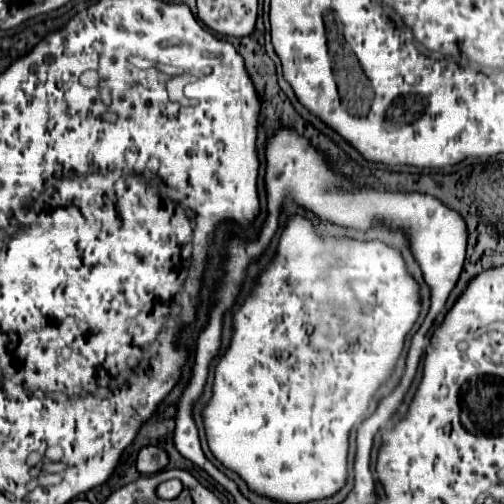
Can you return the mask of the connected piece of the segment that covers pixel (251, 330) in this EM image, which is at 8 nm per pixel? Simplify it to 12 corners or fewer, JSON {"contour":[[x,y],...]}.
{"contour":[[292,217],[204,409],[214,457],[334,495],[420,311],[380,241]]}

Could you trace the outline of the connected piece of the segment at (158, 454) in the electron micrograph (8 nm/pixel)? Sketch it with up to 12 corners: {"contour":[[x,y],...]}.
{"contour":[[154,445],[138,453],[136,469],[142,475],[160,473],[168,453]]}

